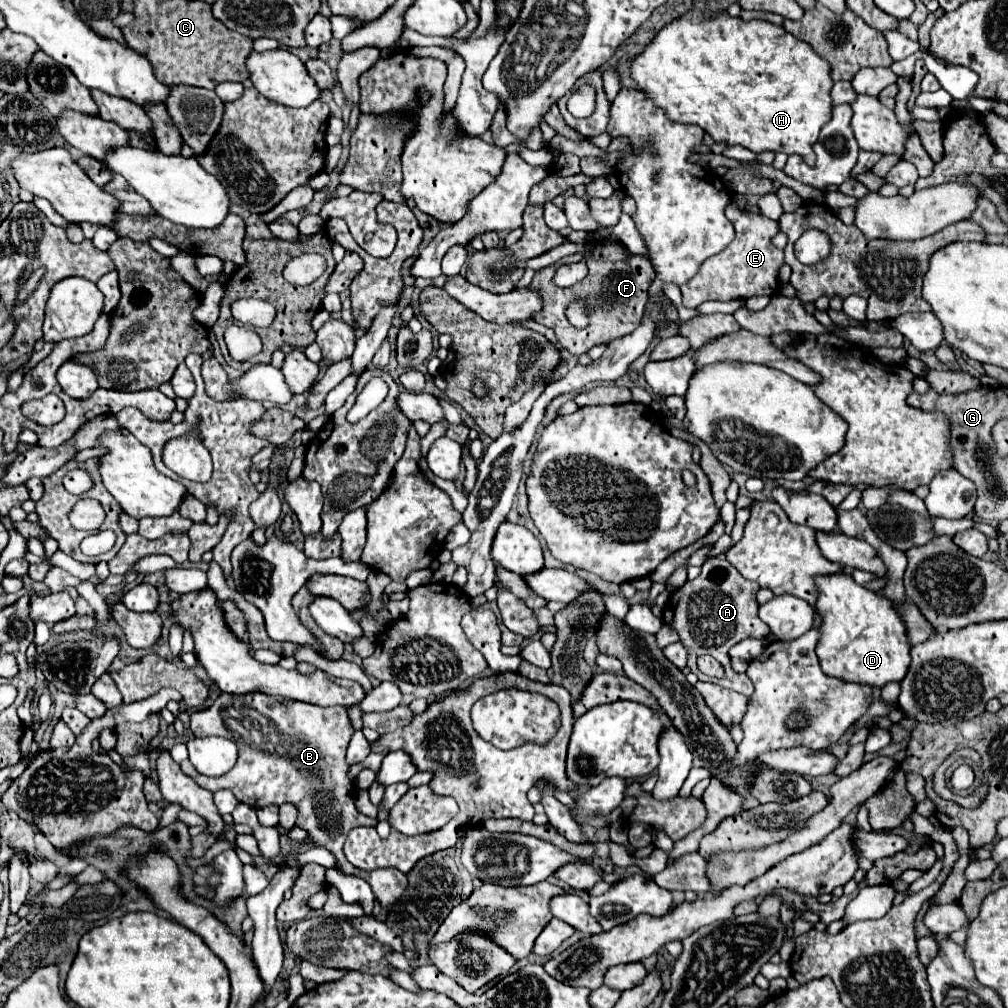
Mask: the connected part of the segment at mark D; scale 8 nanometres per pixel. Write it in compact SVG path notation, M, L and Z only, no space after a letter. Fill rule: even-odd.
M849 573L817 579L817 587L821 597L815 611L823 617L817 657L823 673L847 683L861 683L877 689L891 681L903 681L911 655L905 625L893 611L893 603L889 603L887 597L857 585Z

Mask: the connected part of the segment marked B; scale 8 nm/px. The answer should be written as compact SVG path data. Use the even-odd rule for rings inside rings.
M221 693L215 703L209 709L203 711L195 711L191 713L191 731L195 737L225 737L229 741L233 741L239 749L239 757L235 767L225 773L223 777L207 777L201 773L189 773L189 777L195 779L195 783L211 793L219 791L219 789L231 789L235 793L235 797L241 803L247 803L253 809L261 809L267 805L283 805L283 803L291 803L297 809L297 827L307 831L307 843L309 845L317 845L317 847L325 847L327 851L331 851L337 859L337 869L345 875L355 875L361 877L363 881L367 881L375 893L375 899L381 903L381 907L385 911L393 911L395 903L405 895L409 883L407 877L401 875L399 871L389 871L389 869L377 869L377 871L361 871L357 867L353 867L343 853L343 843L347 839L347 833L353 827L371 827L377 825L377 819L371 819L363 813L357 811L355 807L355 779L349 779L349 763L345 759L345 751L347 745L351 741L353 735L353 725L347 717L347 711L343 707L313 707L311 703L299 703L299 701L283 701L283 703L269 703L267 695L261 693L253 693L253 695L229 695L229 693ZM253 711L259 711L265 719L253 719Z

